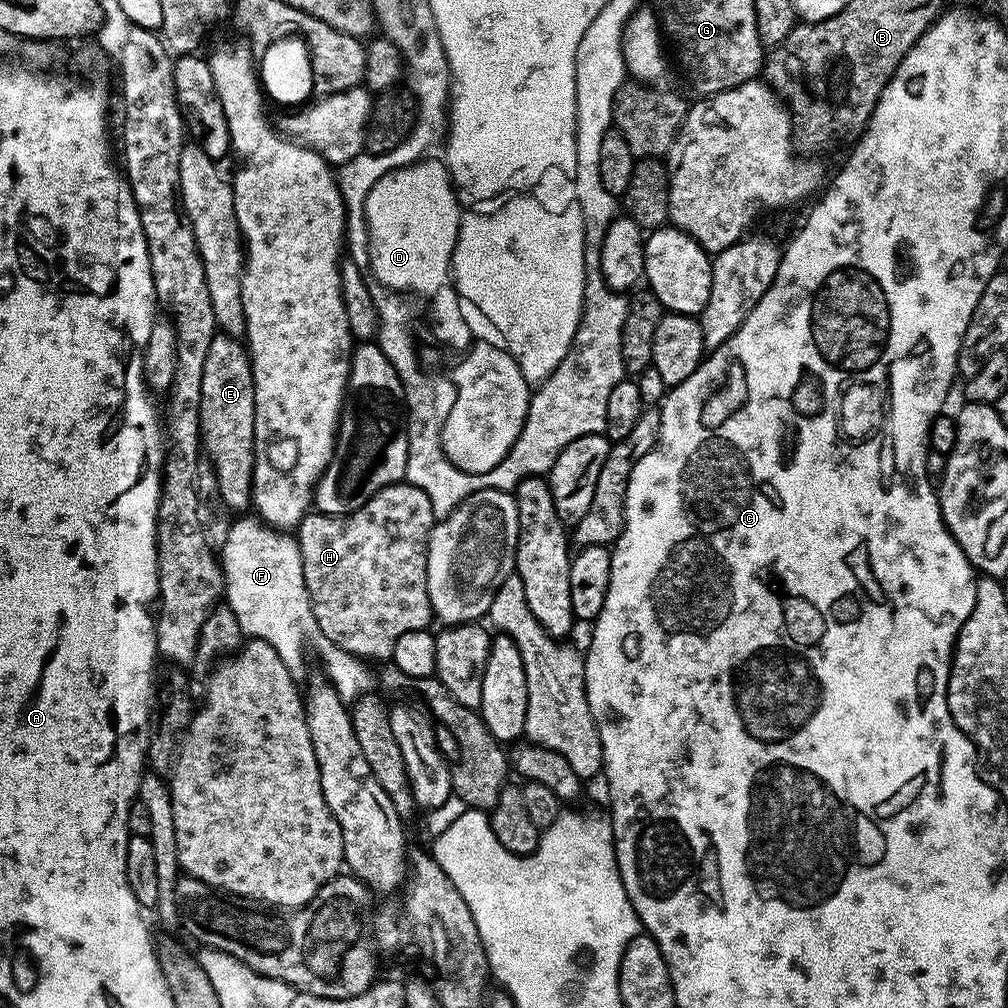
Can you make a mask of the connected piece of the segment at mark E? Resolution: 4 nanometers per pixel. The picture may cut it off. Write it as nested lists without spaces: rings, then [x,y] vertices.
[[[216,335],[202,365],[200,443],[207,463],[216,472],[220,499],[232,514],[247,513],[252,503],[255,409],[251,356],[237,337]]]

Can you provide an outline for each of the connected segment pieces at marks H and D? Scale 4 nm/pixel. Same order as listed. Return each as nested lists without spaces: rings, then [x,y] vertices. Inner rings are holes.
[[[401,482],[378,490],[378,494],[347,516],[325,516],[322,512],[313,511],[300,521],[298,543],[302,554],[302,574],[316,625],[327,643],[337,644],[344,652],[368,662],[388,662],[392,659],[394,642],[398,642],[402,634],[410,630],[425,630],[428,623],[433,623],[426,574],[428,539],[437,520],[431,510],[430,498],[412,484]]]
[[[432,156],[422,158],[406,167],[396,168],[383,175],[367,195],[366,218],[368,245],[370,246],[370,271],[380,284],[395,292],[405,292],[410,286],[418,290],[438,288],[446,278],[446,258],[452,248],[454,235],[459,233],[462,205],[455,185],[443,159]]]

